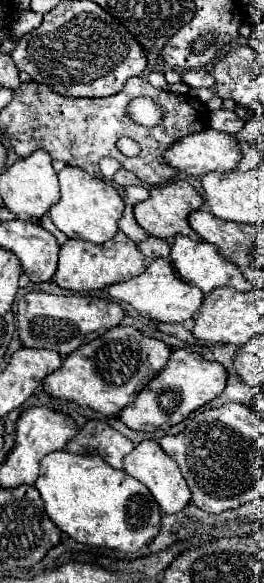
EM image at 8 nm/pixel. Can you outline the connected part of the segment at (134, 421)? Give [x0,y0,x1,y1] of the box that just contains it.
[121,350,227,432]

